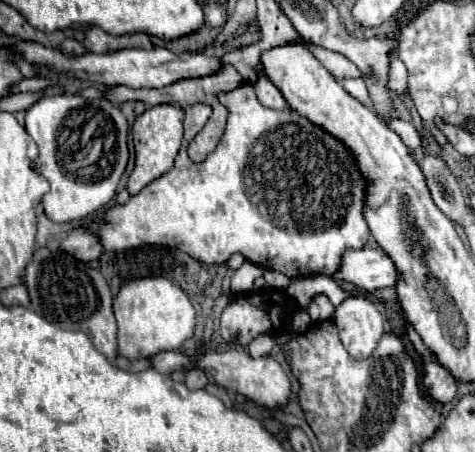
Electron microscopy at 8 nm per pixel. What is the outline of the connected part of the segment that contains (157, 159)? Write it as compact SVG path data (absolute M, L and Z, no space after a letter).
M156 105L152 109L146 109L140 117L136 117L132 125L132 141L134 141L134 151L136 151L136 161L134 169L128 177L128 193L136 195L140 189L144 189L150 181L162 177L174 167L174 157L180 149L182 141L182 121L184 121L184 111L172 105Z

